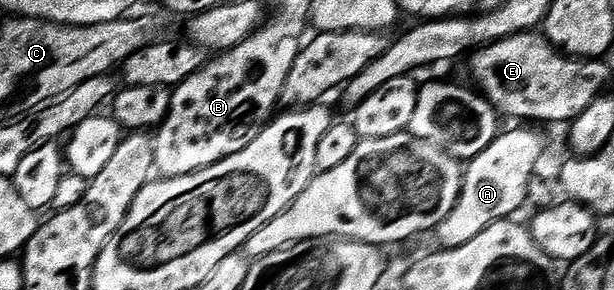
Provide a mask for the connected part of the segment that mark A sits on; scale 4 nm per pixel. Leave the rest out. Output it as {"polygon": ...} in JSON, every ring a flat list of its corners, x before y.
{"polygon":[[504,129,477,157,466,163,463,172,463,187,455,207,437,228,440,247,452,250,461,244,469,244,473,236,485,232,489,224,510,219,527,202,529,180,536,177,535,165,543,154,543,138,538,129]]}

